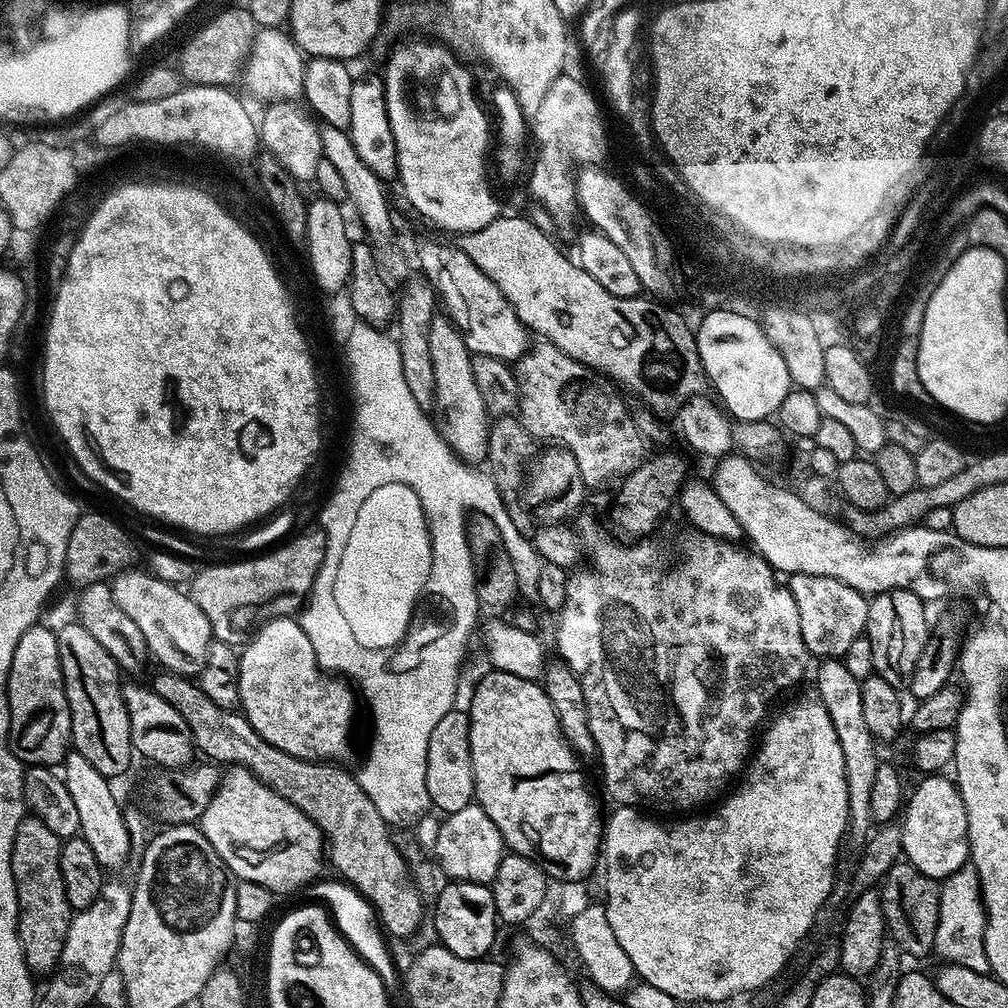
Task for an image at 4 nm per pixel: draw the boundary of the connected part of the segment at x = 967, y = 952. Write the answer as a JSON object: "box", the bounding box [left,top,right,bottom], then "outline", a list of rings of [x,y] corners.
{"box":[935,866,989,973],"outline":[[[972,866],[961,867],[943,881],[940,890],[940,917],[936,931],[935,955],[941,956],[949,965],[969,967],[980,973],[989,971],[984,949],[984,925],[986,907],[980,891],[980,878]]]}

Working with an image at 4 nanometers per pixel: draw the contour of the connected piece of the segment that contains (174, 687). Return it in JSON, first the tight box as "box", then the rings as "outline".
{"box":[154,674,413,917],"outline":[[[175,674],[160,675],[164,676],[157,678],[156,684],[154,684],[155,692],[163,700],[170,702],[170,706],[174,706],[174,710],[178,710],[178,714],[182,714],[182,718],[186,718],[186,726],[192,734],[195,747],[199,751],[201,748],[208,755],[205,757],[209,761],[228,760],[224,762],[235,762],[237,765],[252,769],[261,780],[265,783],[271,783],[292,804],[302,809],[311,820],[323,822],[322,828],[326,833],[327,845],[330,847],[331,867],[333,864],[345,877],[340,876],[360,892],[373,908],[380,904],[380,907],[375,910],[377,917],[384,913],[384,908],[388,908],[388,904],[400,904],[400,892],[404,892],[404,888],[400,888],[400,880],[404,880],[404,884],[408,884],[413,873],[400,876],[400,872],[404,872],[404,867],[408,864],[400,864],[400,860],[396,860],[397,852],[392,852],[392,848],[388,848],[388,841],[390,840],[384,840],[384,823],[380,821],[378,810],[374,810],[374,802],[370,802],[370,798],[360,788],[359,779],[353,778],[353,775],[351,778],[348,773],[340,769],[340,766],[332,762],[294,758],[282,750],[270,746],[261,736],[255,734],[240,736],[240,731],[245,731],[246,721],[239,711],[219,708],[214,702],[210,702],[210,698],[206,698],[206,694],[195,679]]]}

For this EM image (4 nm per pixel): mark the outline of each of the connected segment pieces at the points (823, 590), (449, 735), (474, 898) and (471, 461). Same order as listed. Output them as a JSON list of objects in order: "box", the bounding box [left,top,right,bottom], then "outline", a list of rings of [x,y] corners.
[{"box":[786,572,868,658],"outline":[[[793,572],[787,577],[786,586],[798,606],[802,622],[802,636],[809,653],[816,658],[842,658],[854,638],[865,635],[868,626],[868,600],[838,578],[819,576],[806,572]]]},{"box":[426,710,476,813],"outline":[[[451,710],[438,718],[430,746],[426,750],[426,790],[431,807],[441,808],[441,813],[457,812],[473,803],[476,795],[472,755],[470,754],[470,726],[467,711]]]},{"box":[432,880,498,960],"outline":[[[454,880],[445,883],[445,888],[436,896],[436,909],[432,912],[432,924],[436,927],[435,939],[444,945],[450,954],[467,960],[483,960],[489,955],[496,940],[498,917],[494,906],[494,894],[486,884]]]},{"box":[429,314,490,466],"outline":[[[436,314],[429,327],[430,362],[433,363],[434,384],[431,415],[434,417],[437,432],[447,444],[447,448],[456,455],[457,460],[469,466],[480,466],[488,459],[488,429],[490,413],[482,394],[478,390],[478,382],[474,382],[472,373],[472,353],[468,351],[466,342],[459,328],[448,319],[447,315]]]}]

